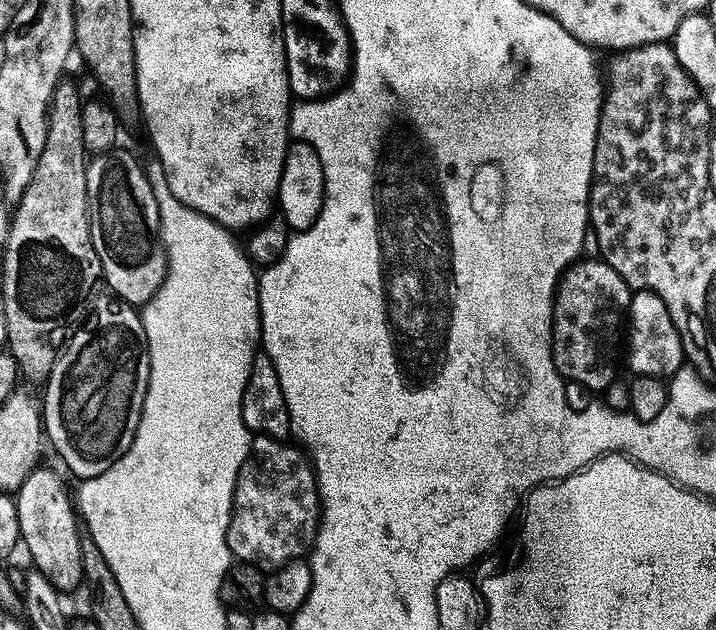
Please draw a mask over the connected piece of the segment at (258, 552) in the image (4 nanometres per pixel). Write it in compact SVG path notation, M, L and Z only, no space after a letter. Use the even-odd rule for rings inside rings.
M257 435L252 441L251 452L246 457L240 473L237 474L236 491L233 494L232 500L232 517L228 524L228 551L237 561L256 564L257 567L263 570L271 570L280 568L286 562L291 560L299 560L311 549L312 544L316 541L316 529L320 527L320 509L315 506L315 497L312 491L312 480L308 474L308 468L304 462L297 456L295 447L283 440L273 440L271 436Z

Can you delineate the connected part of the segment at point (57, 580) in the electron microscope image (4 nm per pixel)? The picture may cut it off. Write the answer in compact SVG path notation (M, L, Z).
M45 466L37 467L26 482L14 493L18 510L18 526L22 548L28 551L31 567L37 568L56 587L57 592L67 594L84 584L82 546L80 545L81 525L74 500L68 497L64 484L56 472Z

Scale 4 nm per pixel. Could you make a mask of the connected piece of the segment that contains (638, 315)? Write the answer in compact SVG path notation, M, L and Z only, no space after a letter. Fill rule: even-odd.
M636 290L631 293L626 309L626 356L628 364L637 376L659 376L671 378L685 363L684 343L680 340L680 329L674 326L666 302L656 292Z

